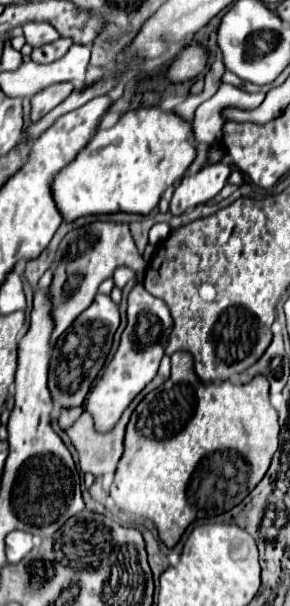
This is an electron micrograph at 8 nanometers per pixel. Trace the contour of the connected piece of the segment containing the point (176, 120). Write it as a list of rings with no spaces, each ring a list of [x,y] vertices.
[[[143,107],[137,111],[127,111],[117,125],[111,129],[97,129],[93,139],[85,149],[53,179],[53,197],[63,213],[65,221],[73,221],[83,215],[97,213],[151,213],[159,203],[163,191],[175,183],[179,183],[195,159],[195,143],[193,143],[193,127],[189,121],[179,117],[175,111],[163,111],[161,107]]]

